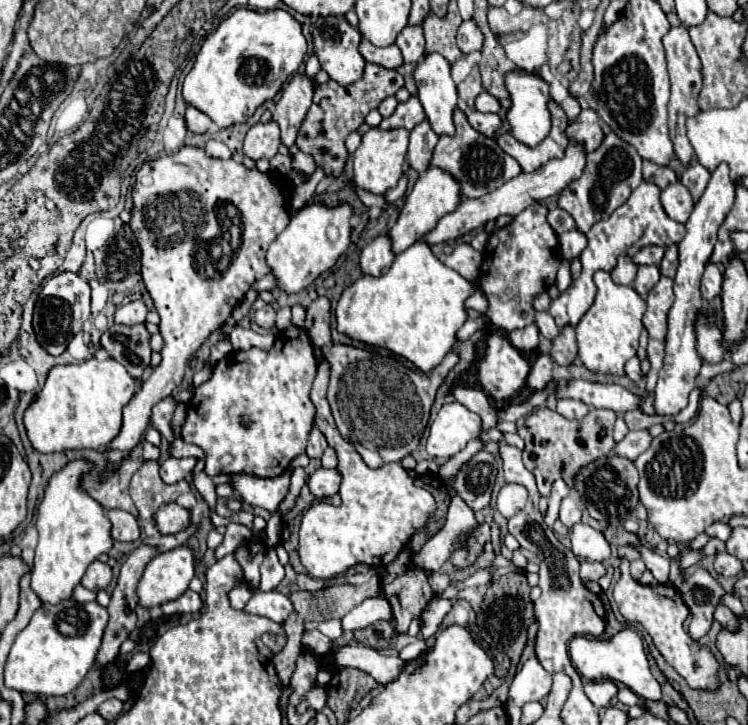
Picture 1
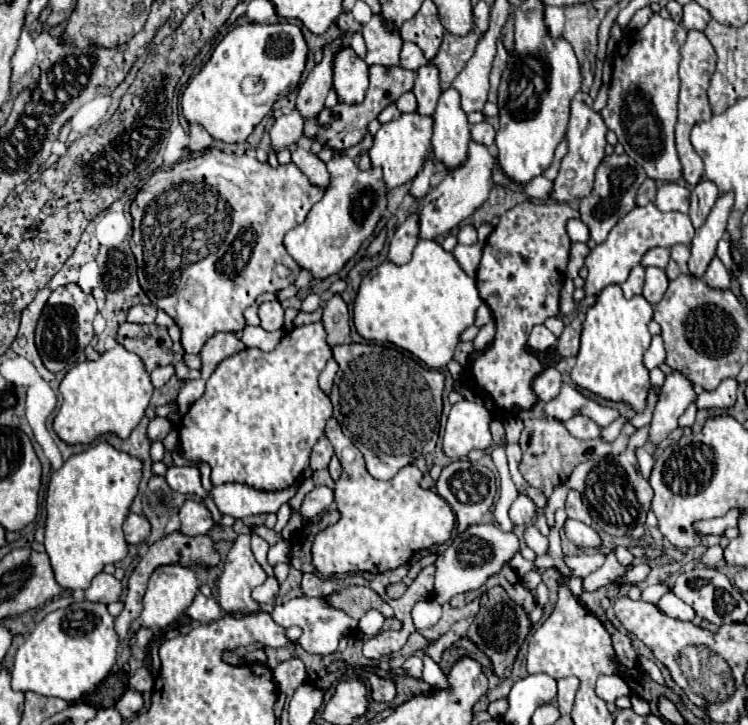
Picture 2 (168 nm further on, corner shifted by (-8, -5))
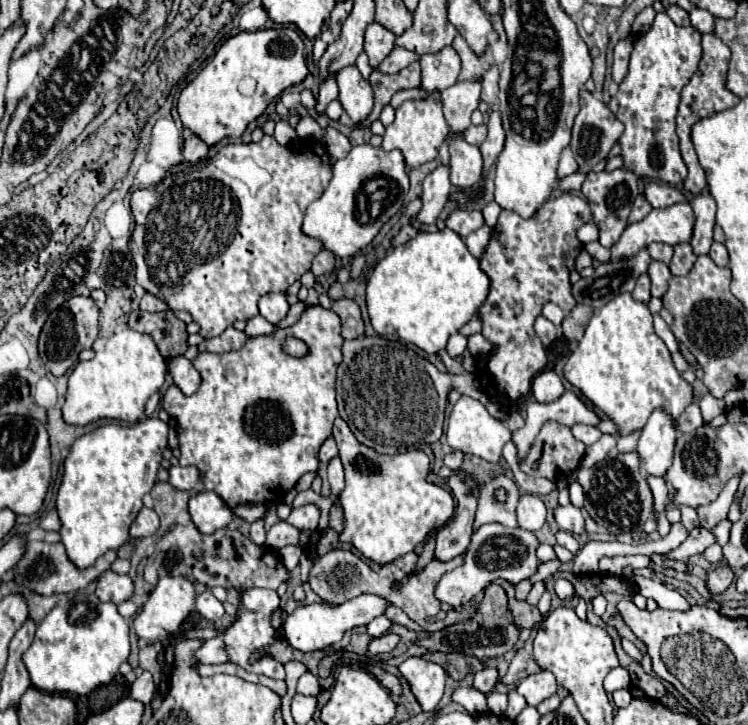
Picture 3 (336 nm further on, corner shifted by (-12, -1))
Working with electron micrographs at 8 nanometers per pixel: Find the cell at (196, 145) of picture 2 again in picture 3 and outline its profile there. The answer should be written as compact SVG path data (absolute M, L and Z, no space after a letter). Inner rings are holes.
M184 130L184 148L182 148L182 160L184 162L198 162L198 160L204 160L208 156L208 146L192 132Z

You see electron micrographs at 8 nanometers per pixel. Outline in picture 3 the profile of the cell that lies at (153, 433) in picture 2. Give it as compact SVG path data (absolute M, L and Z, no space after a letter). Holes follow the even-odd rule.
M146 418L136 422L134 426L118 426L106 424L98 426L92 432L80 436L72 448L68 458L64 460L64 476L56 496L56 508L62 520L62 544L66 546L68 558L78 568L88 568L102 556L106 550L118 550L128 542L128 528L134 522L136 514L142 508L142 498L156 484L156 474L162 462L162 450L168 446L168 424L160 418Z

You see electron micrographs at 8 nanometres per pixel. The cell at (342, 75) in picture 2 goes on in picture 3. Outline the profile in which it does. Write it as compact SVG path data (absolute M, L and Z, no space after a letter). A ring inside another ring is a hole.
M346 66L336 76L338 88L340 88L340 104L344 112L350 116L354 124L360 124L368 118L372 112L372 86L368 80L362 78L356 66Z

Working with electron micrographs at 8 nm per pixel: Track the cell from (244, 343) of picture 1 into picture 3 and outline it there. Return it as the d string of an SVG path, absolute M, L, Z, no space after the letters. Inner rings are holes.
M260 314L258 316L254 316L254 318L250 318L248 322L246 322L246 334L248 336L260 336L260 334L264 334L264 332L272 332L272 324L268 322L268 320L264 320Z

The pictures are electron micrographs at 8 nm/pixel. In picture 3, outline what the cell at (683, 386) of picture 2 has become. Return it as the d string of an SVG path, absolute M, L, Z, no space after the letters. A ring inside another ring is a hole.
M652 412L642 436L638 440L636 452L640 456L640 470L646 476L666 476L674 456L676 430L672 418L666 412Z

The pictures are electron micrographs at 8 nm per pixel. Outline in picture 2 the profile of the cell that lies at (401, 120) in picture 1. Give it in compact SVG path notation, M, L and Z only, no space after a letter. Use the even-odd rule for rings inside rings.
M426 64L418 70L418 78L416 78L412 92L418 98L416 112L420 116L432 116L436 102L438 102L438 96L440 96L440 78L438 78L436 66Z

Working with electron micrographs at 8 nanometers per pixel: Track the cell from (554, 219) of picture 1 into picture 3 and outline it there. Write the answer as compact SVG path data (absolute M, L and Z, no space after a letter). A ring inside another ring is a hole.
M594 222L584 224L584 226L578 230L578 240L580 240L582 244L588 244L588 242L592 242L592 240L598 240L598 228L596 228L596 224L594 224Z

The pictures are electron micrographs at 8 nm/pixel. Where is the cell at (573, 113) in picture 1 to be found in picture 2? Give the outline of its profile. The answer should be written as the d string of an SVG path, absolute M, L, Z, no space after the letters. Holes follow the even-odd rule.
M572 100L572 110L570 110L570 124L568 124L568 154L564 156L558 176L552 182L552 192L550 200L554 202L570 202L574 198L586 198L592 192L594 184L594 170L598 168L600 160L604 158L604 146L606 146L606 124L600 114L596 114L590 106L584 102Z

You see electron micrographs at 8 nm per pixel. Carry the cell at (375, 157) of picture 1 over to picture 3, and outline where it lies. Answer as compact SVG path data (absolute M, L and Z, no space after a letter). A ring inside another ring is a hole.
M434 90L434 92L428 92L428 96L424 100L406 100L396 110L396 120L390 126L386 126L382 148L384 150L392 150L392 148L402 150L406 164L410 168L416 168L416 166L422 166L424 162L434 160L446 138L448 138L448 124L442 114L440 92Z

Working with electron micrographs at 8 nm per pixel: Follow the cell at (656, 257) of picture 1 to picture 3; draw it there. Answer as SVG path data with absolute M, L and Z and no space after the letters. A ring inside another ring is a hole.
M654 242L648 246L648 252L652 256L652 260L660 260L664 264L670 264L670 258L672 258L672 252L674 248L670 244L662 244L662 242Z

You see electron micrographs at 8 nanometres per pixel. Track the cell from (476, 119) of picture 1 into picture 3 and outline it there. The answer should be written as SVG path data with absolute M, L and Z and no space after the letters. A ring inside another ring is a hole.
M480 124L480 126L470 126L470 128L466 128L466 132L464 132L464 140L468 142L468 144L474 144L474 146L480 146L482 142L484 142L484 136L488 134L488 128L484 126L484 124Z

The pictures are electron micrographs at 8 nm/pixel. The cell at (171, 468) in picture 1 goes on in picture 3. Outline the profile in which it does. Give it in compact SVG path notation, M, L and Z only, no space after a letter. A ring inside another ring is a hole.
M172 466L170 468L170 484L178 490L194 490L198 480L198 472L192 466Z

